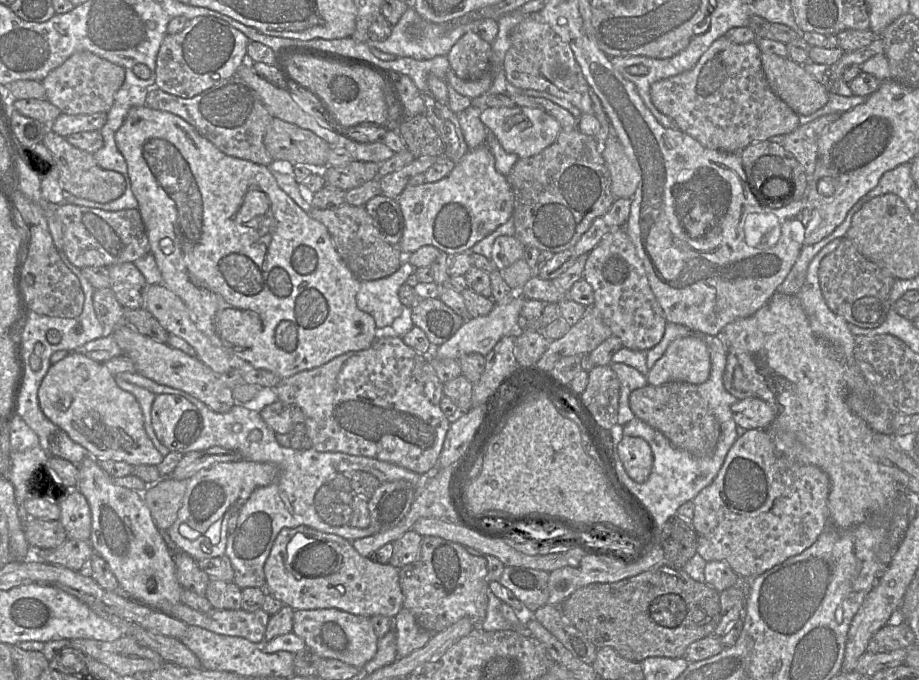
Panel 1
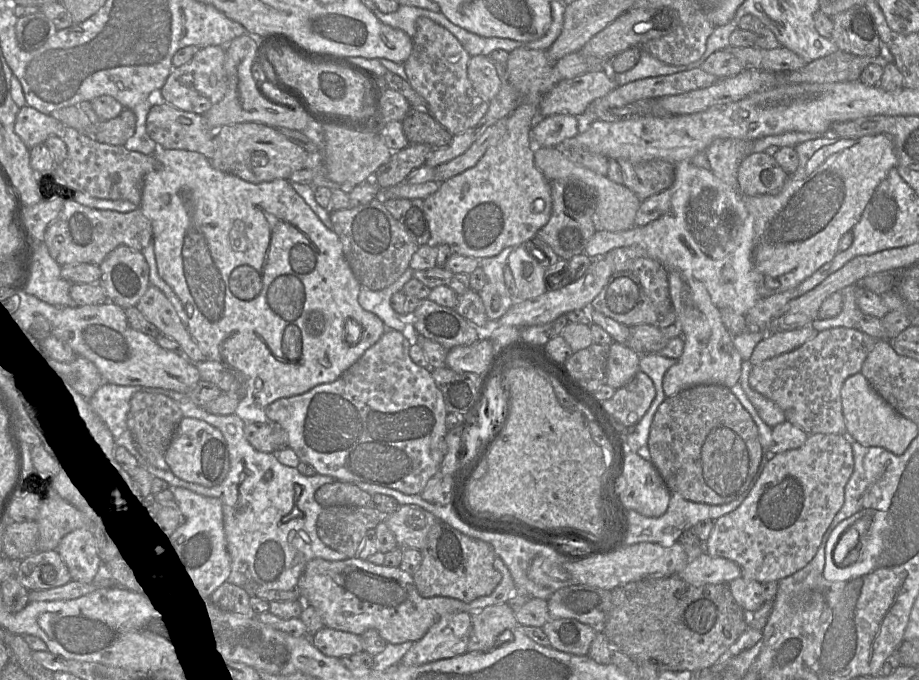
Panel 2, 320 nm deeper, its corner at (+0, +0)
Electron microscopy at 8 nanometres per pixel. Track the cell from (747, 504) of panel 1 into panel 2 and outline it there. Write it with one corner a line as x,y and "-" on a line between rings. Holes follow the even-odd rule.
811,434
808,435
806,442
800,448
775,454
767,461
757,480
745,495
741,505
734,511
723,515
714,521
713,529
708,539
703,544
706,554
712,557
721,557
733,561
740,567
742,578
754,580
759,583
778,582
779,580
792,575
805,567
817,553
824,533
844,504
845,486
852,475
853,469
854,458
850,439
841,434

